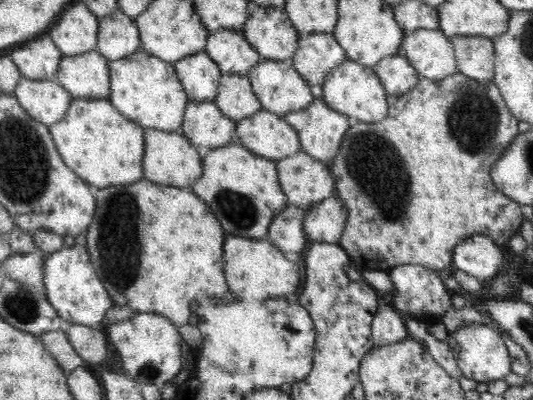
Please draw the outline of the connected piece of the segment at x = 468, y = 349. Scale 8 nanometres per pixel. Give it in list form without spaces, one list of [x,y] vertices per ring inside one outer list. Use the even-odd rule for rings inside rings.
[[[470,324],[449,333],[447,342],[462,375],[476,382],[497,381],[511,373],[511,356],[503,338],[496,330],[481,324]]]

